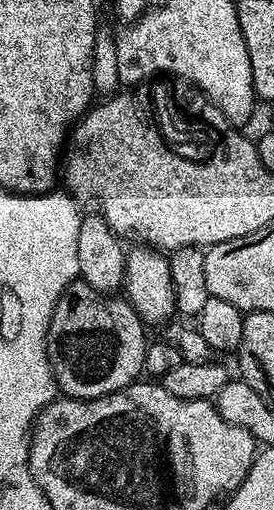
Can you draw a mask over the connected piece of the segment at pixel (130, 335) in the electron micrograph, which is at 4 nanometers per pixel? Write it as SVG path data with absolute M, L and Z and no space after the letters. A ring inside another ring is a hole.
M81 278L69 284L56 302L46 335L46 349L52 366L57 391L72 400L95 400L127 388L143 375L144 354L148 337L147 325L137 315L126 298L117 300L117 295L98 292Z

